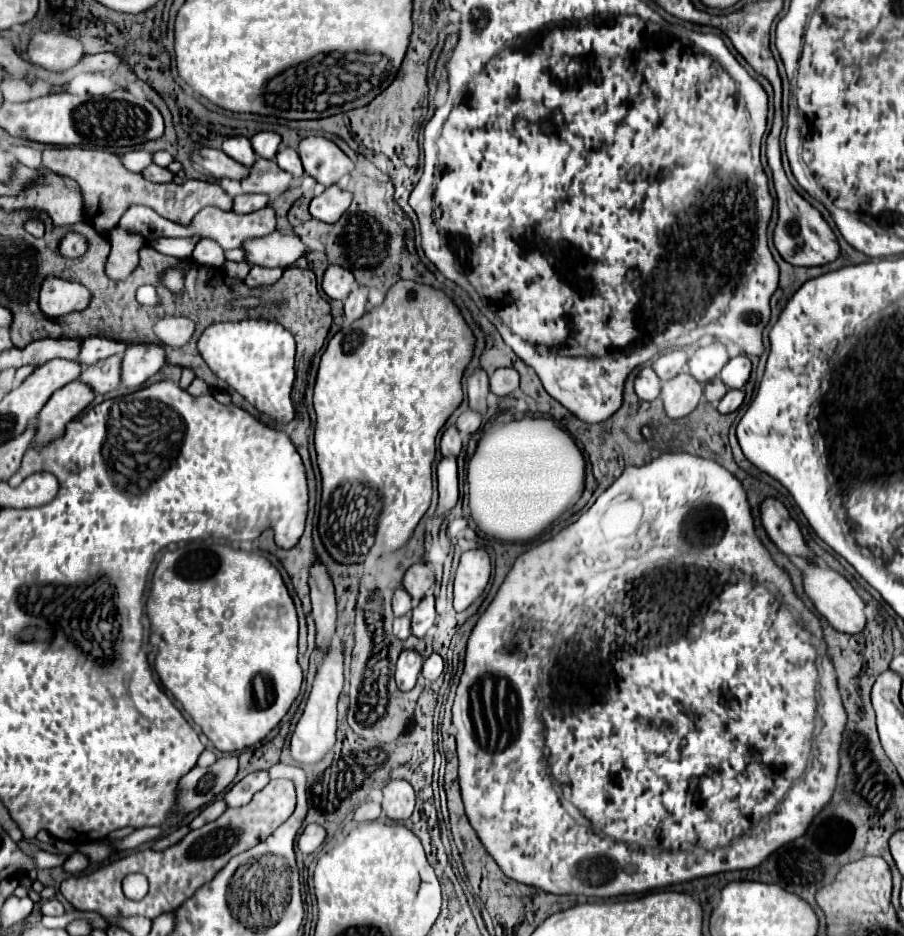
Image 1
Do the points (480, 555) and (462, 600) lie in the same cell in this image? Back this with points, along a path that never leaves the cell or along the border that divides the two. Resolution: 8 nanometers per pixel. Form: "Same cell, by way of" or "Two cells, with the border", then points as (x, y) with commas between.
Same cell, by way of (468, 594)

